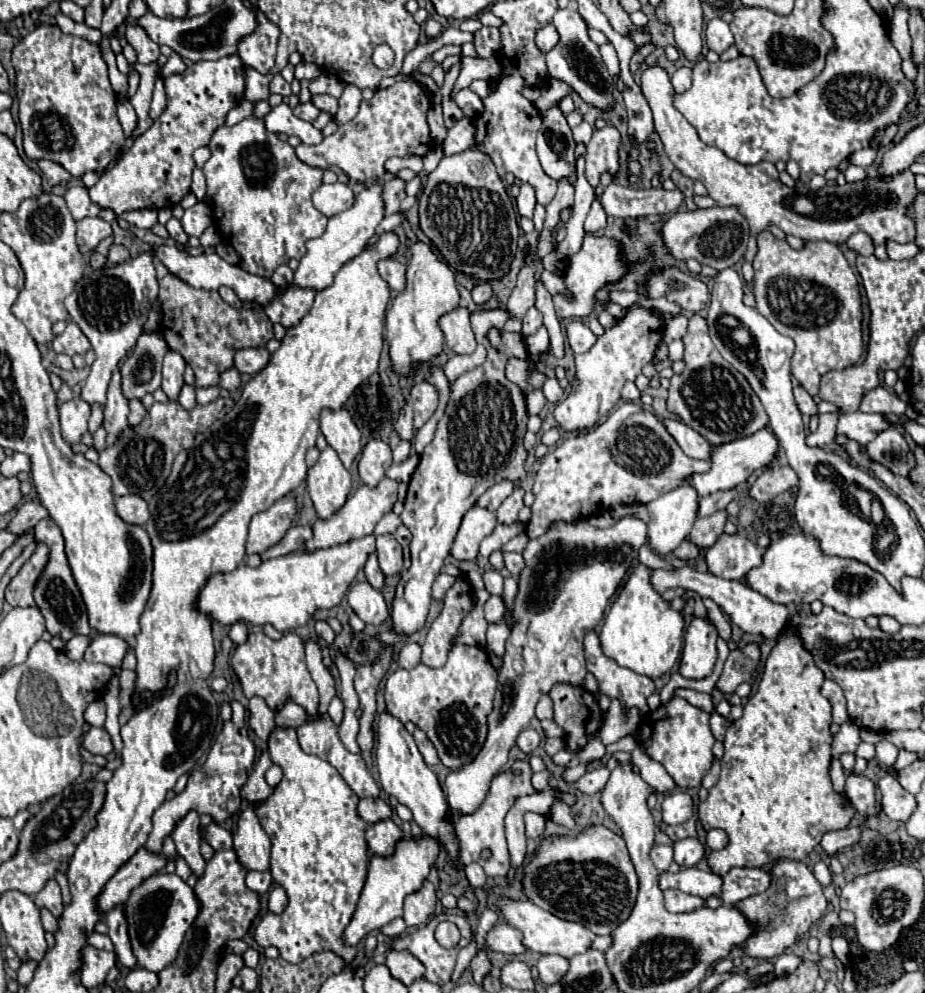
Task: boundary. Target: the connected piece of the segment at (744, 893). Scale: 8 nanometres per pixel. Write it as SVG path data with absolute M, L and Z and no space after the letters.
M730 869L724 875L722 903L736 905L746 897L764 893L770 887L772 875L768 869Z

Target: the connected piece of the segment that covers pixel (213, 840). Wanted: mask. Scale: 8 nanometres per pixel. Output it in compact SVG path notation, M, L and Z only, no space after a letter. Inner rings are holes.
M210 823L204 833L206 833L206 841L214 847L214 851L232 849L232 835L230 835L222 825Z

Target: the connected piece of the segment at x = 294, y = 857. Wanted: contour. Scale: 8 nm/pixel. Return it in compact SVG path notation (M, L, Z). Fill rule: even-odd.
M274 727L268 739L268 753L272 763L282 769L284 777L264 801L256 803L256 815L262 829L272 841L270 873L274 881L284 887L290 901L280 915L266 913L260 919L254 931L254 939L264 949L270 945L278 947L280 957L284 957L288 963L300 963L318 951L332 951L334 955L344 959L346 965L350 965L356 955L356 949L344 945L342 931L354 915L368 873L368 847L364 839L366 823L356 811L360 797L350 789L350 785L328 761L316 755L308 755L300 749L296 729L292 727Z

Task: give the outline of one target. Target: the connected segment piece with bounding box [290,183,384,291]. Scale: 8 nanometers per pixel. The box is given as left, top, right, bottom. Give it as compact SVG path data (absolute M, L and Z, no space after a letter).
M374 183L356 197L354 205L348 211L328 219L328 227L324 235L320 235L318 239L310 239L306 243L306 255L302 257L298 269L294 271L294 279L290 285L302 287L302 289L314 289L314 291L326 289L334 281L334 275L338 273L338 269L366 247L368 239L376 233L376 227L382 219L384 219L382 185Z

